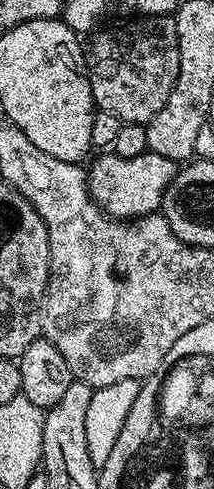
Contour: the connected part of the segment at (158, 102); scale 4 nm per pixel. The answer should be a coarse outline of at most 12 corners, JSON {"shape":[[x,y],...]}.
{"shape":[[173,16],[89,34],[95,106],[146,126],[180,67]]}

